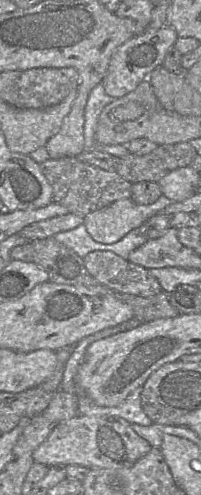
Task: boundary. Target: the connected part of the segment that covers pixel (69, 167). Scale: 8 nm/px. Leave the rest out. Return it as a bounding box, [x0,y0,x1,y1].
[39,156,132,217]

